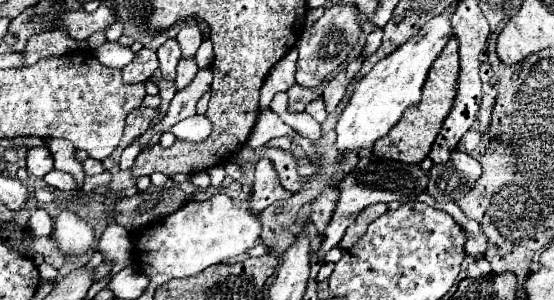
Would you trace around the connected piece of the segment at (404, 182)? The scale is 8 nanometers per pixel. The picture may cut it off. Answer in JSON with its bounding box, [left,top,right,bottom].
[318,156,428,254]

